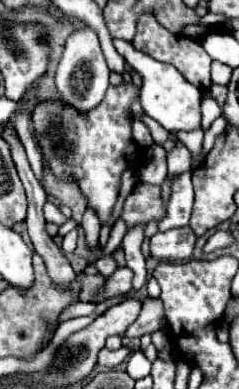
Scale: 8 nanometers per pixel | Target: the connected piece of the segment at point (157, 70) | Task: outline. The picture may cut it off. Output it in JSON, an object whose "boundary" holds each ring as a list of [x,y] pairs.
{"boundary":[[[115,40],[113,44],[115,44],[117,52],[129,62],[129,66],[133,66],[143,78],[139,102],[147,116],[157,120],[169,132],[173,132],[173,130],[191,132],[191,130],[201,128],[201,90],[197,86],[187,82],[175,66],[153,60],[151,56],[147,56],[143,52],[137,52],[131,44],[125,44],[125,40]]]}

